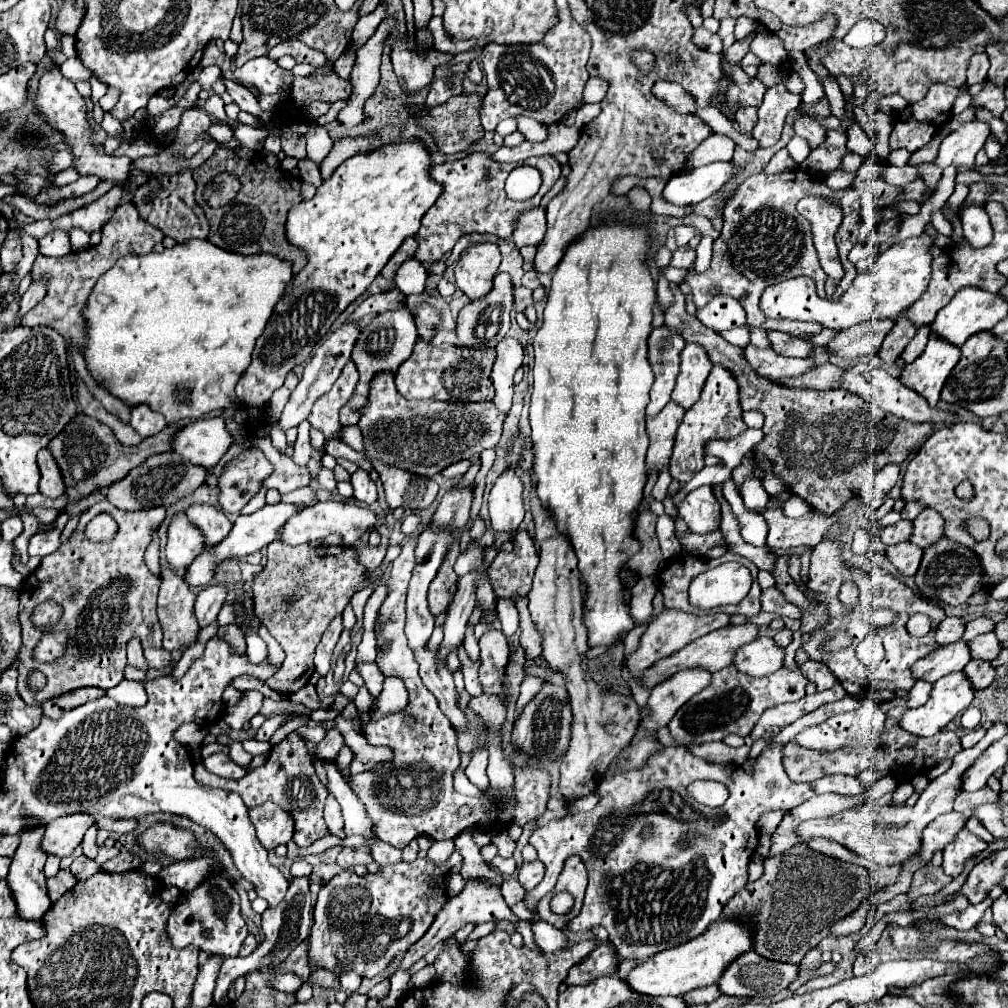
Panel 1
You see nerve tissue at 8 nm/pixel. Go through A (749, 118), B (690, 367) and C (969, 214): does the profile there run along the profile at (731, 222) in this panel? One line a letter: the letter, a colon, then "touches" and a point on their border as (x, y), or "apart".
A: apart
B: apart
C: apart

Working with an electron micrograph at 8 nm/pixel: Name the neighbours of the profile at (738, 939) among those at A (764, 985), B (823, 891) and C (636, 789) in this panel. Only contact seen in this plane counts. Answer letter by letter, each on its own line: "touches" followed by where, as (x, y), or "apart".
A: touches (730, 963)
B: touches (732, 920)
C: touches (681, 944)

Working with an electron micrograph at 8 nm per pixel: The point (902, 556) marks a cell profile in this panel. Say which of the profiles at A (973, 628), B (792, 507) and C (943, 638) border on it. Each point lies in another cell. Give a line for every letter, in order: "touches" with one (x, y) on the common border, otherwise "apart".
A: apart
B: apart
C: apart

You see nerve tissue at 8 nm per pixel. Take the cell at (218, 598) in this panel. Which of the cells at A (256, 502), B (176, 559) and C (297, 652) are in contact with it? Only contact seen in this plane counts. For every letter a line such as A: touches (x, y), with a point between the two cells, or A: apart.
A: apart
B: apart
C: apart

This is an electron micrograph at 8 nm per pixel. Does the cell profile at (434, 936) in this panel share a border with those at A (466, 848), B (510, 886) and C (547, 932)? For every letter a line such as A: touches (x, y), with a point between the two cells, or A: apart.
A: touches (484, 880)
B: touches (503, 898)
C: touches (532, 936)

